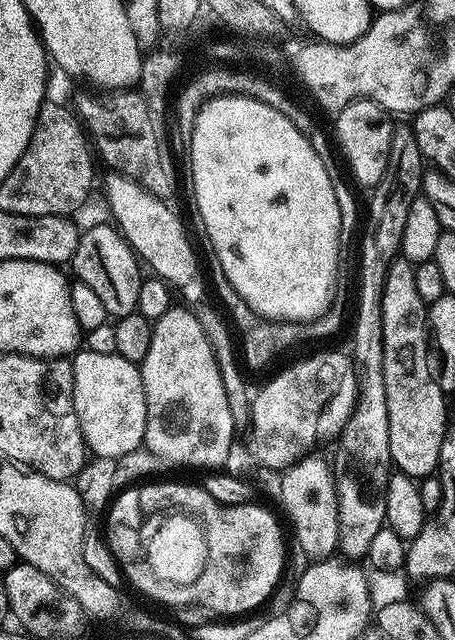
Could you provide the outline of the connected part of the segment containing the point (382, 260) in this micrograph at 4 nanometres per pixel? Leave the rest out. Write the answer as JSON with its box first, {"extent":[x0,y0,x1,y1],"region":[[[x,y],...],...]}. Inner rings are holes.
{"extent":[334,126,426,561],"region":[[[393,126],[386,173],[371,192],[372,204],[368,207],[368,223],[372,226],[372,235],[366,236],[360,243],[360,300],[356,303],[356,320],[352,323],[352,349],[350,349],[350,356],[355,367],[355,403],[348,420],[338,434],[340,448],[336,451],[336,459],[334,458],[336,496],[340,517],[339,550],[352,561],[367,556],[378,529],[386,526],[386,485],[388,478],[394,474],[394,464],[390,457],[390,413],[386,413],[386,377],[384,376],[380,302],[388,267],[400,255],[402,232],[406,226],[406,216],[410,214],[410,205],[414,205],[414,201],[421,198],[425,170],[426,164],[418,149],[418,143],[414,141],[411,126]]]}

